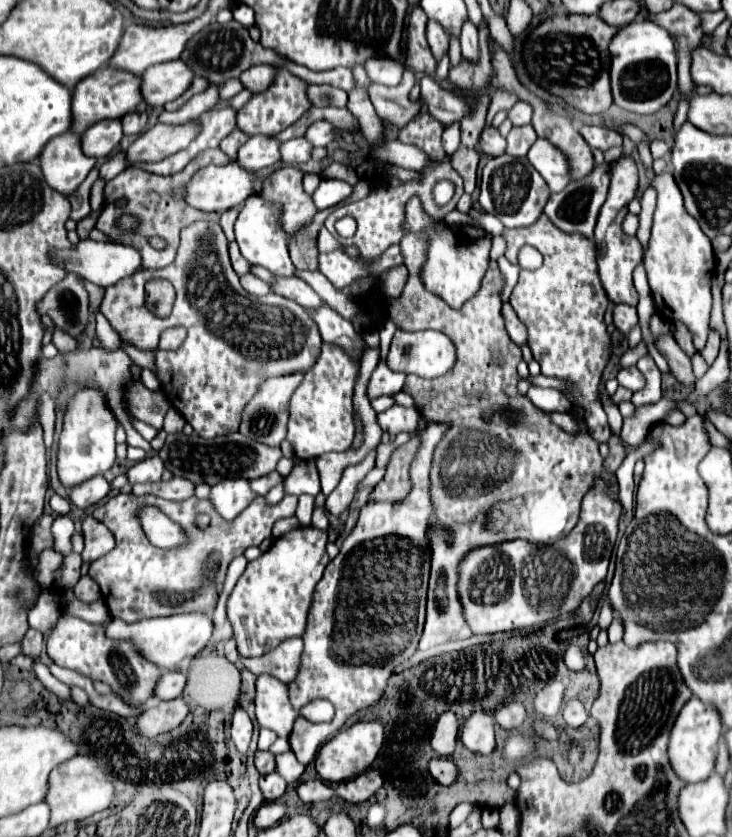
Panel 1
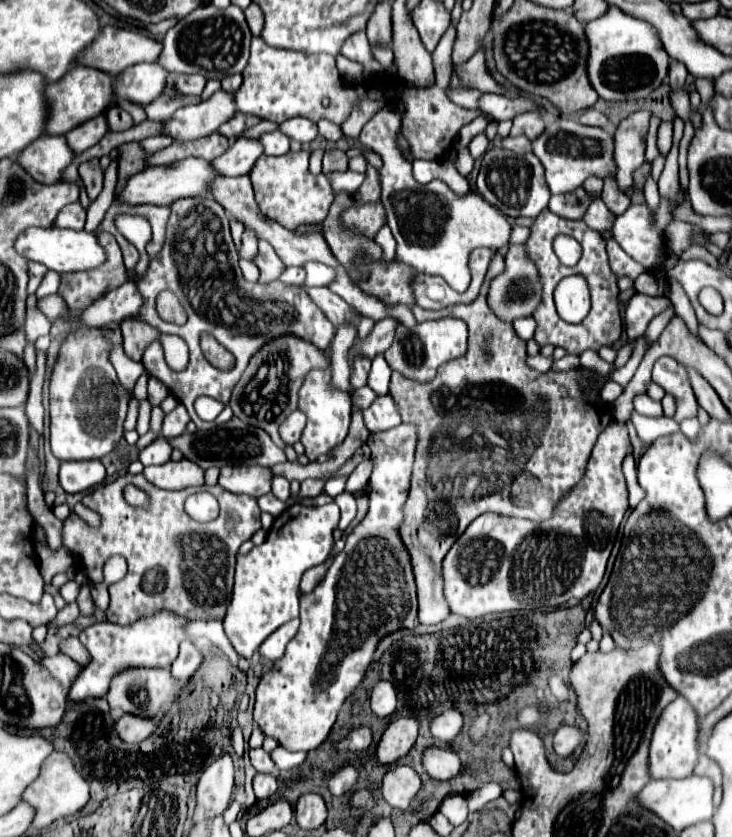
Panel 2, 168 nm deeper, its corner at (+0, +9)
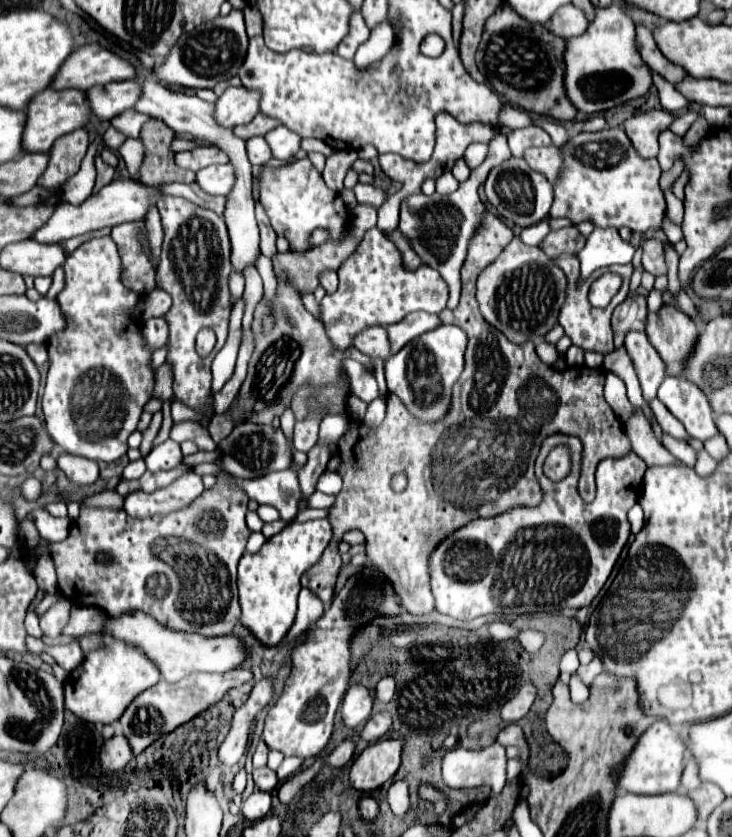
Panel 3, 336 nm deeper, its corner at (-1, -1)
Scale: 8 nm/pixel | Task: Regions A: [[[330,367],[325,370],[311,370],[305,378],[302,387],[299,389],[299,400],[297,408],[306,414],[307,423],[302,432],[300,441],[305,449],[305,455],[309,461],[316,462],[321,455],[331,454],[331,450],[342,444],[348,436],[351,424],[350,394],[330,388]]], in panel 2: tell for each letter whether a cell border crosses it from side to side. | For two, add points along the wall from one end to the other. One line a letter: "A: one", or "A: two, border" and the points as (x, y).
A: one

